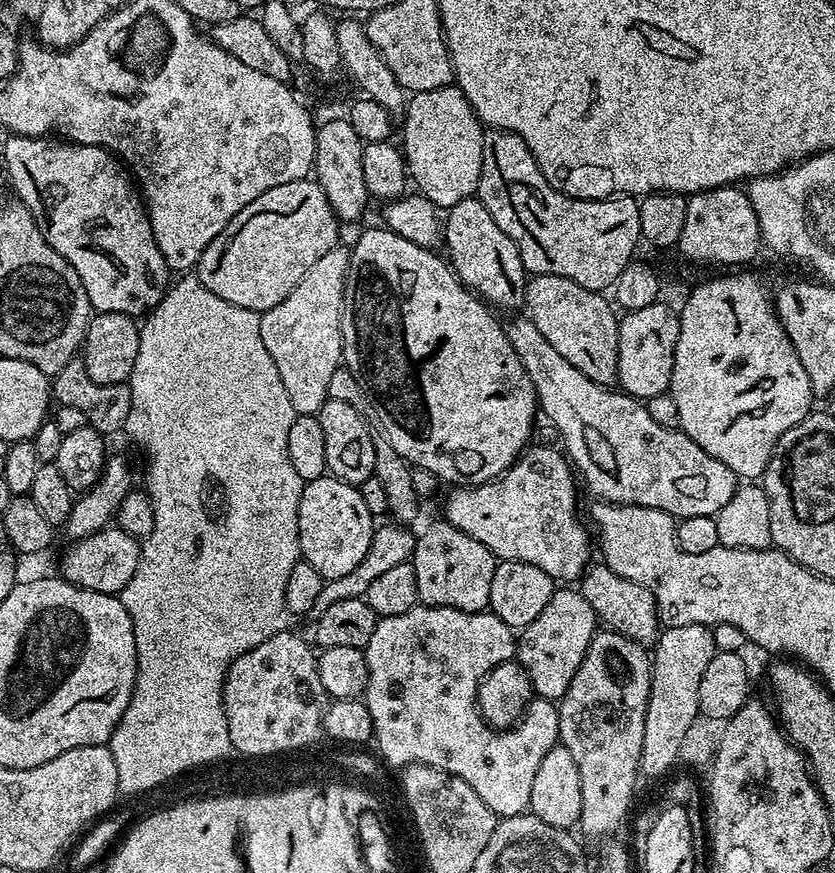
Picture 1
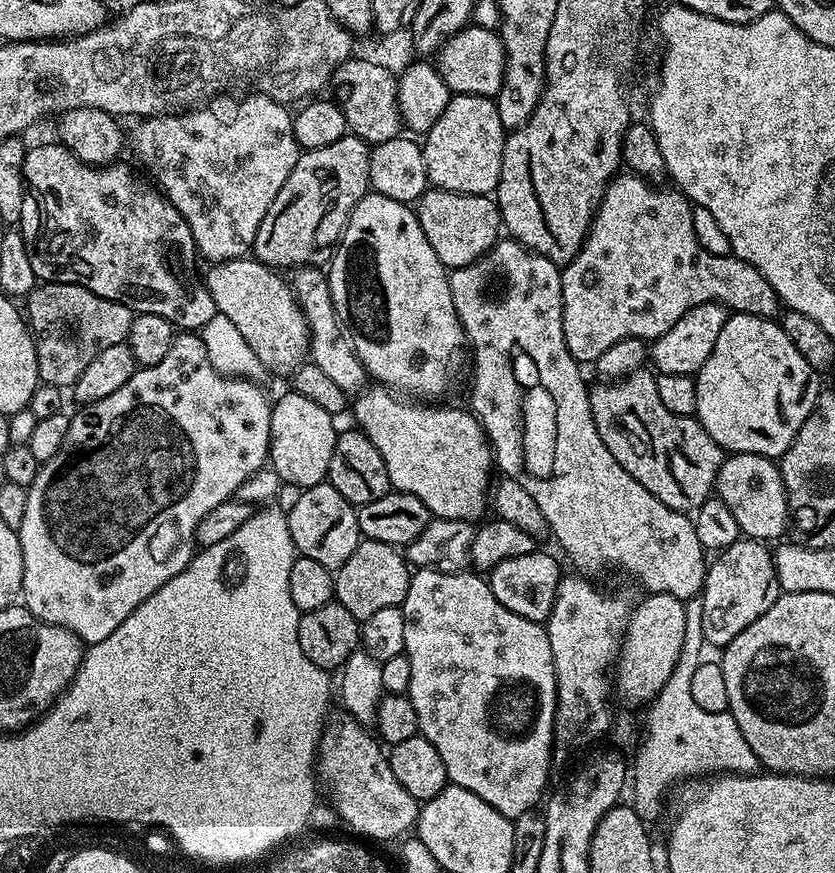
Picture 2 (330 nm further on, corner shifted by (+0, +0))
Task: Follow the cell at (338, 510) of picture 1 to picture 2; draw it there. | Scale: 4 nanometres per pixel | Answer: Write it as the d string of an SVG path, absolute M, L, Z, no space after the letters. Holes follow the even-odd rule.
M327 482L305 488L297 496L300 497L293 502L292 509L289 507L286 512L290 538L297 553L306 558L314 558L314 562L321 566L333 570L340 568L342 562L354 554L362 539L356 517L357 509Z

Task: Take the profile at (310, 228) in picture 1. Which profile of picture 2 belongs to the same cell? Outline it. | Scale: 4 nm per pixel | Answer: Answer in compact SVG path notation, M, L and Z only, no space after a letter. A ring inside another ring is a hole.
M345 134L330 146L301 151L278 198L270 202L254 245L255 259L269 268L295 270L331 261L354 206L370 190L370 145L361 136Z

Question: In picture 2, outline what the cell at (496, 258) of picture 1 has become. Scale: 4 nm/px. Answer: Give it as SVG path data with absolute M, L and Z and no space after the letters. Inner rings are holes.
M429 187L428 191L420 195L414 211L422 226L422 234L426 234L426 242L430 242L434 254L438 254L438 258L448 270L461 268L474 262L479 256L485 256L502 236L500 208L491 195L458 194L457 192L447 192L441 188Z

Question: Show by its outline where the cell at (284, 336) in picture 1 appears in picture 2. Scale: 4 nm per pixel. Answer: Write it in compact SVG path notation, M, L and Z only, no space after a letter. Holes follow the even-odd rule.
M255 258L221 260L206 272L210 298L214 298L217 313L230 322L269 372L291 374L309 359L309 333L307 319L300 308L292 285L277 269L269 268Z

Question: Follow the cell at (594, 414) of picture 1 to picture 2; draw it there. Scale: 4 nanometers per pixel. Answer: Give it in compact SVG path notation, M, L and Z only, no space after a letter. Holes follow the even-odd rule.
M745 452L731 453L725 459L724 464L718 470L718 478L716 479L715 495L722 502L726 502L726 506L730 509L730 514L734 514L734 518L738 521L741 533L749 540L759 540L761 542L779 541L785 531L790 528L790 513L788 510L788 495L784 489L782 482L782 474L780 473L780 465L775 459L767 456L759 456L758 454L746 454Z

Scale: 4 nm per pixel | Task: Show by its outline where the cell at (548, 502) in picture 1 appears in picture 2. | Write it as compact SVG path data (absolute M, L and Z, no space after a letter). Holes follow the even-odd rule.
M368 386L355 397L350 412L356 415L360 423L357 424L359 431L367 434L370 442L378 446L378 454L382 454L382 462L386 462L386 474L390 474L395 491L414 494L414 498L418 498L418 502L422 502L422 506L426 506L433 517L479 521L484 508L486 512L489 507L488 493L494 480L492 446L484 428L471 411L464 409L463 412L460 408L423 408L420 404L423 403L405 398L383 386Z

